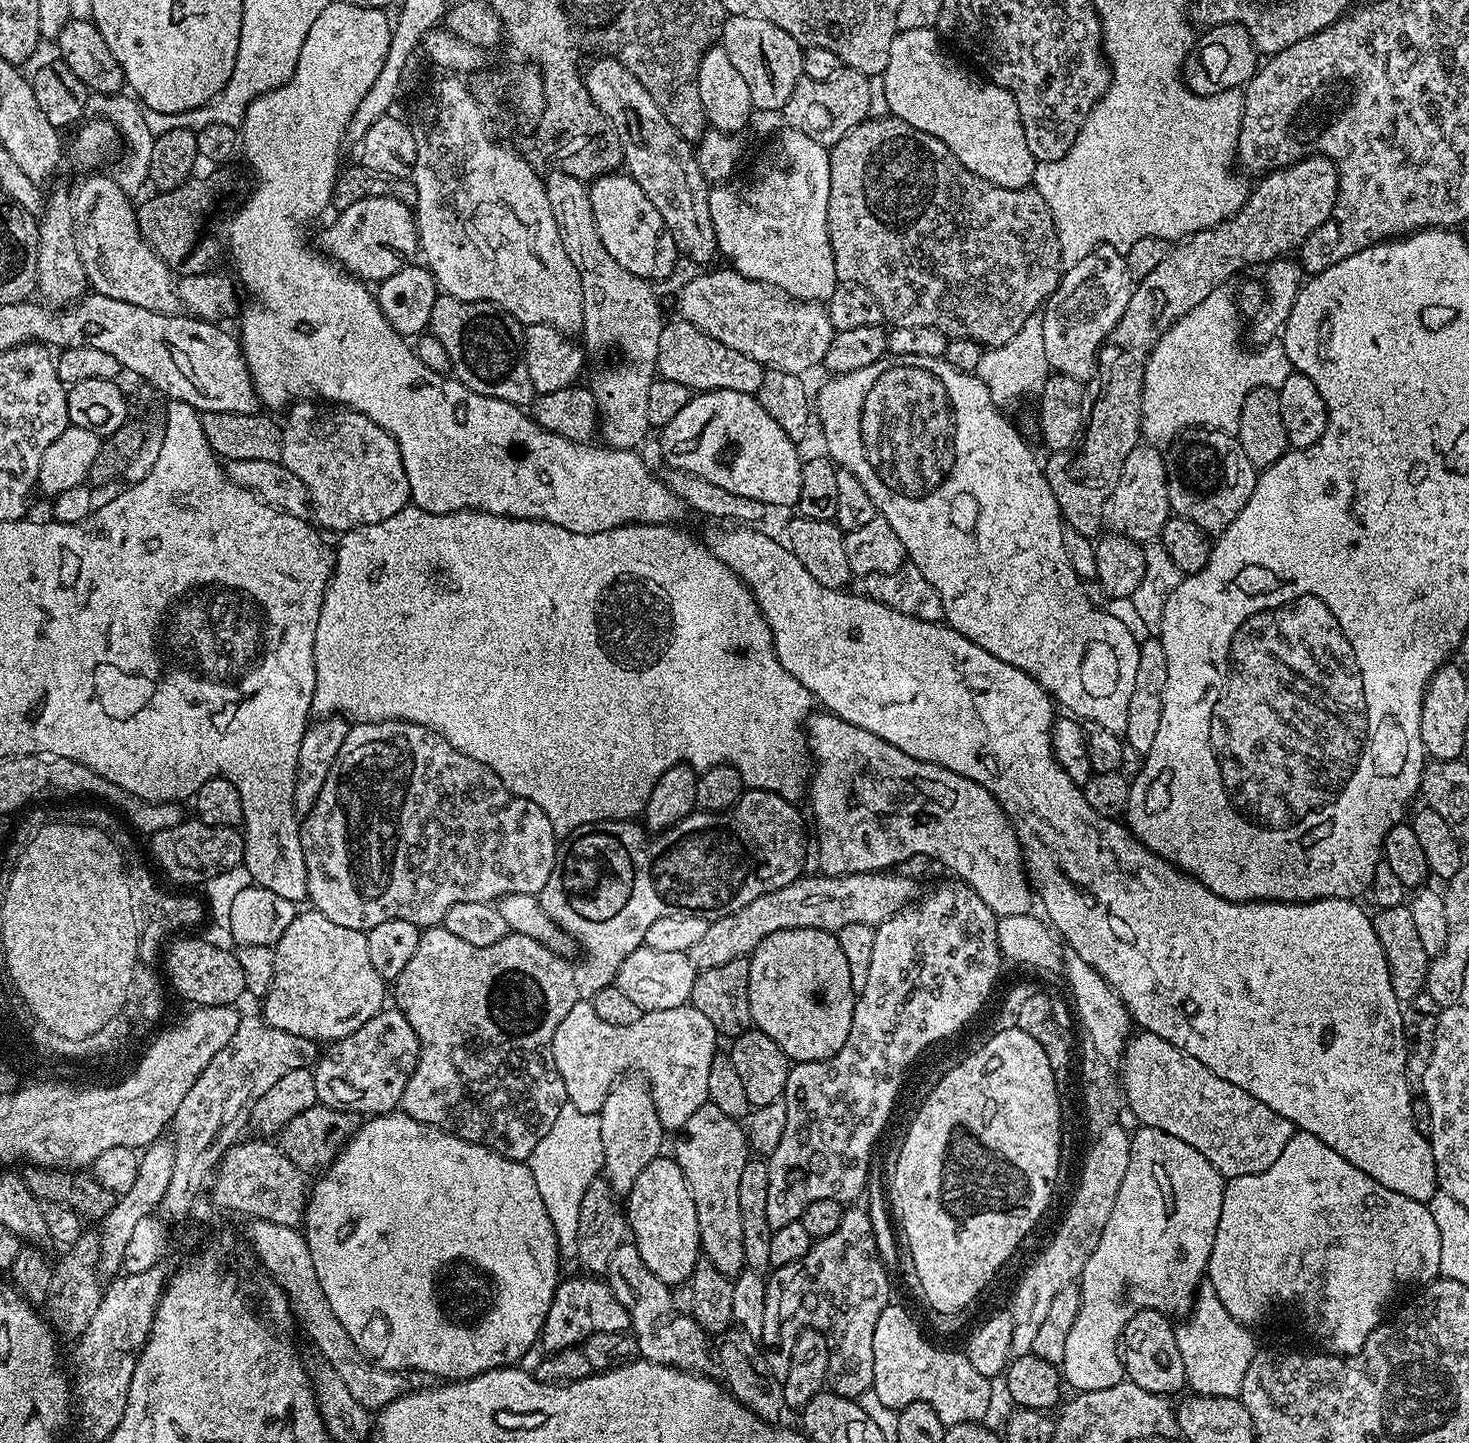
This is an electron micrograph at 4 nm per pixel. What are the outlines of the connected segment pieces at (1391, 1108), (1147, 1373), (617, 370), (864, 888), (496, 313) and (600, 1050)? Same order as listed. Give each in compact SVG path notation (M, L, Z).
M755 527L721 528L724 528L721 532L712 532L706 537L708 549L727 568L731 568L752 591L760 613L772 631L776 656L786 671L794 678L798 678L798 682L802 682L802 686L806 686L806 690L812 693L819 703L821 700L824 703L821 705L833 716L842 718L862 730L870 730L870 734L878 734L878 738L890 742L890 746L898 746L902 754L910 754L910 758L937 764L946 770L954 770L954 774L962 774L962 778L970 778L970 782L978 782L978 786L986 789L1000 803L1000 809L1006 813L1016 828L1028 882L1038 897L1039 907L1040 904L1044 907L1043 915L1047 923L1055 929L1059 939L1068 948L1072 947L1071 955L1082 958L1082 962L1086 962L1091 968L1098 970L1098 974L1102 974L1102 978L1118 994L1133 1021L1143 1031L1158 1034L1158 1038L1190 1054L1190 1058L1198 1058L1198 1062L1202 1062L1202 1066L1218 1074L1218 1078L1226 1078L1226 1082L1242 1086L1246 1094L1254 1094L1258 1102L1266 1102L1270 1110L1282 1114L1282 1118L1291 1122L1293 1129L1314 1134L1314 1138L1326 1142L1326 1146L1330 1146L1334 1154L1342 1154L1342 1158L1346 1158L1350 1166L1358 1166L1362 1174L1374 1178L1374 1182L1386 1186L1386 1190L1394 1190L1394 1194L1406 1194L1406 1198L1431 1201L1433 1194L1438 1190L1436 1163L1431 1139L1419 1132L1411 1114L1414 1092L1406 1078L1402 1002L1394 994L1394 986L1390 986L1386 954L1378 942L1378 934L1374 934L1372 916L1364 913L1356 905L1359 903L1355 899L1309 900L1299 904L1262 900L1239 904L1214 894L1214 890L1210 890L1201 880L1181 872L1176 865L1151 852L1119 819L1098 814L1098 810L1093 810L1090 802L1086 802L1083 787L1073 782L1070 774L1066 774L1066 770L1062 770L1062 766L1058 766L1054 758L1052 749L1054 701L1042 685L1034 682L1034 678L1002 662L1002 658L986 654L982 646L970 642L962 634L948 627L947 623L926 622L910 614L898 614L898 610L890 610L890 606L882 606L882 602L874 602L868 599L867 595L855 596L852 592L844 592L848 590L822 586L822 582L815 580L807 572L806 566L802 566L802 562L794 558L787 543L780 541L779 544L774 537L767 536L764 532L755 532L757 530Z
M1159 1307L1147 1308L1130 1322L1126 1322L1118 1341L1120 1360L1124 1363L1124 1375L1131 1383L1142 1386L1159 1396L1171 1397L1186 1384L1186 1366L1182 1366L1182 1354L1178 1350L1176 1328L1160 1313Z
M552 170L546 176L544 186L546 198L550 202L550 210L554 214L554 222L558 226L558 234L566 254L570 254L570 262L578 270L578 278L582 278L582 298L584 299L584 326L582 329L582 344L589 353L608 352L611 348L620 351L620 357L613 364L600 368L592 376L590 387L596 403L598 417L598 436L610 448L639 449L644 435L650 432L646 418L646 406L650 395L650 386L657 379L656 363L658 362L658 338L662 338L662 330L666 323L665 317L660 317L660 304L656 301L656 292L651 283L643 280L638 274L630 274L626 266L618 266L610 254L606 254L606 246L598 236L598 226L594 220L594 210L588 197L589 185L583 180L559 170Z
M884 870L856 872L853 876L808 875L801 875L800 879L790 882L790 886L782 886L782 890L754 898L750 906L742 906L742 910L734 910L734 914L711 921L705 936L690 946L687 953L693 966L703 970L734 962L734 958L751 957L753 950L778 930L813 928L835 934L853 922L875 926L907 908L918 896L917 881L913 877L888 876L892 874Z
M440 294L434 302L434 311L430 313L428 326L431 335L436 336L438 342L442 342L442 346L446 346L446 354L450 354L452 359L451 375L455 379L483 396L498 398L502 402L510 402L517 406L531 405L537 393L530 382L530 370L526 370L525 325L513 318L505 308L499 308L496 304L485 300L459 300L453 296Z
M589 1002L574 1006L574 1010L570 1010L570 1014L562 1018L562 1022L558 1022L558 1030L554 1030L552 1039L552 1057L566 1086L567 1103L582 1110L582 1114L599 1113L612 1085L631 1070L647 1080L648 1089L652 1091L654 1098L654 1110L658 1110L658 1118L664 1129L679 1130L686 1118L694 1114L694 1110L709 1103L710 1066L718 1055L716 1040L718 1041L716 1027L706 1019L702 1010L693 1008L691 1003L678 1006L674 1010L641 1012L638 1022L633 1022L630 1026L610 1026L610 1022L602 1022L602 1018L594 1014L594 1006Z

